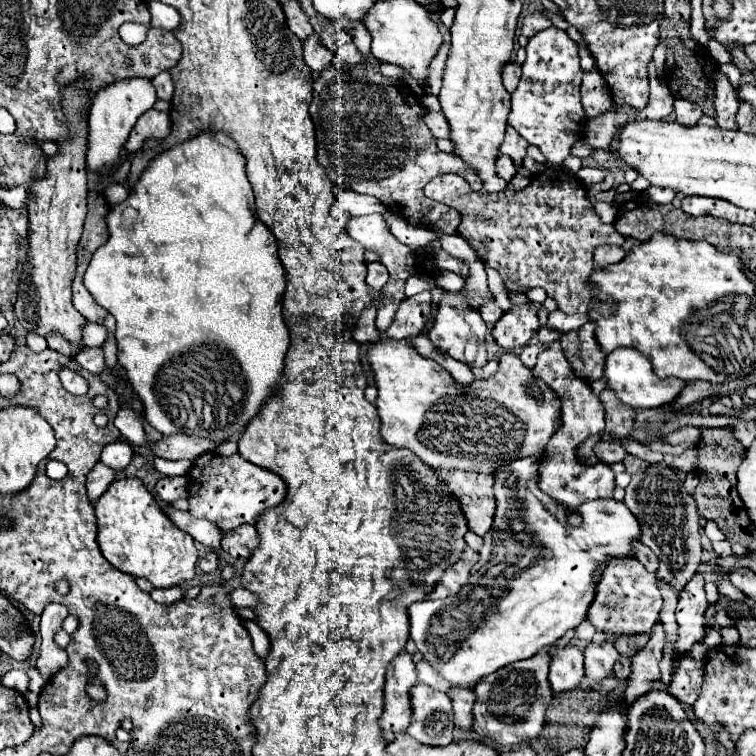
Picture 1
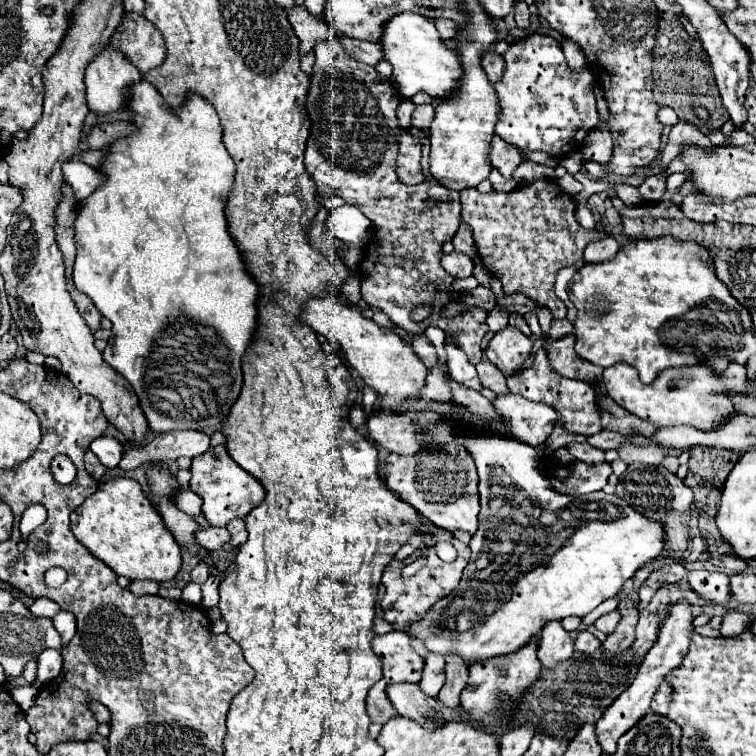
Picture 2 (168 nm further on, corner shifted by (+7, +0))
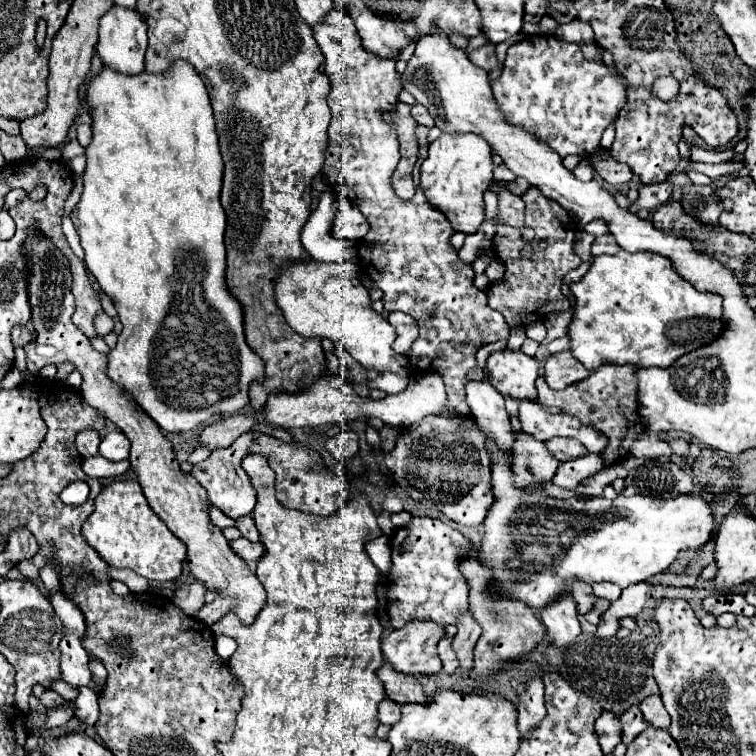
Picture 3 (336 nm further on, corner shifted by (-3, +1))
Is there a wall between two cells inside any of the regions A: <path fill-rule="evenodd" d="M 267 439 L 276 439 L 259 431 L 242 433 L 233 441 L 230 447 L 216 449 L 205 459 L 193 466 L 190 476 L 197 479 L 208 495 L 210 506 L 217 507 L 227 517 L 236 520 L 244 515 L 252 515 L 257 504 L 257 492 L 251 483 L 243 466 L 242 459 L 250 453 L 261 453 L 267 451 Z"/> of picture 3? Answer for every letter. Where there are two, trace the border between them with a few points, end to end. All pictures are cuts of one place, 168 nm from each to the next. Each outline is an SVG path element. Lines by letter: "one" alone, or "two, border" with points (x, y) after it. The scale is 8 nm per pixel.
A: one

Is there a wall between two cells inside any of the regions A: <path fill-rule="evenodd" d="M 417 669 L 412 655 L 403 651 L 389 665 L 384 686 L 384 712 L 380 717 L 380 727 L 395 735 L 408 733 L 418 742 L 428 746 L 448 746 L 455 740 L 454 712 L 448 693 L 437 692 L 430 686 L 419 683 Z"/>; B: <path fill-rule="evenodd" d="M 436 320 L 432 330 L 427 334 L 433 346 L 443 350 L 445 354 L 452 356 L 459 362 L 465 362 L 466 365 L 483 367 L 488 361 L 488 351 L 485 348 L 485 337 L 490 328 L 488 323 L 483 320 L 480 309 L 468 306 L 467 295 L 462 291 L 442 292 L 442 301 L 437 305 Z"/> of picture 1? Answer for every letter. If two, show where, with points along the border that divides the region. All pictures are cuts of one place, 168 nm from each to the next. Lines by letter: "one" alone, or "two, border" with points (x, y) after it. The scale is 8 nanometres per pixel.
A: two, border (418, 682), (409, 691), (412, 715), (410, 723), (406, 728), (407, 732)
B: one

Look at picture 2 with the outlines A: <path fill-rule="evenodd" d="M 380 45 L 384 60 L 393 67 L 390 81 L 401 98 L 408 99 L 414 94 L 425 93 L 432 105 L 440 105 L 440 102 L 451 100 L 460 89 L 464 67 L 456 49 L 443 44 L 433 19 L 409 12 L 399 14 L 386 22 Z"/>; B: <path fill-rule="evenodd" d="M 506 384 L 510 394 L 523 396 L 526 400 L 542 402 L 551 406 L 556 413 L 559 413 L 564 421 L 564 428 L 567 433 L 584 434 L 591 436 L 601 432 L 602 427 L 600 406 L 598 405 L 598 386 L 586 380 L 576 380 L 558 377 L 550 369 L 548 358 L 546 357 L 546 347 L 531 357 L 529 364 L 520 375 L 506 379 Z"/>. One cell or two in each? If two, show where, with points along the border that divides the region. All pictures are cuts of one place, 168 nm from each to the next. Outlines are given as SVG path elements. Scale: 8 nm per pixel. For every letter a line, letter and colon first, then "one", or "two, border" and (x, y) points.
A: one
B: one

